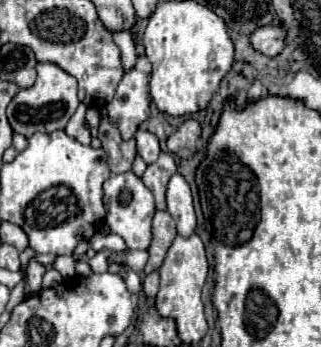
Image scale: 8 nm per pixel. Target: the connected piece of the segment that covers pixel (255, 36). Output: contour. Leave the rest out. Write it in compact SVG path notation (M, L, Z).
M280 25L274 27L258 27L250 35L250 47L262 55L278 55L284 49L286 31Z

